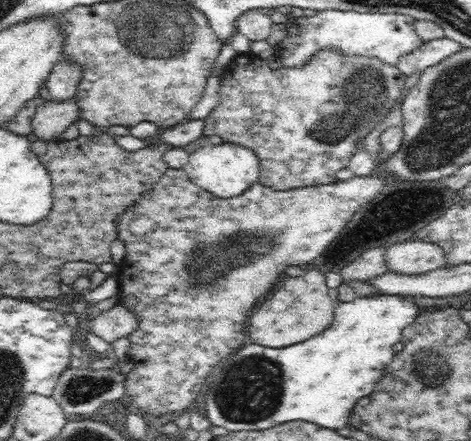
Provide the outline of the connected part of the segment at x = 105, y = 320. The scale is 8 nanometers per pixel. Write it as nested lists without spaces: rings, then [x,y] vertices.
[[[117,303],[112,308],[100,312],[90,322],[90,331],[106,342],[112,343],[118,338],[127,337],[138,328],[138,315],[128,307]]]

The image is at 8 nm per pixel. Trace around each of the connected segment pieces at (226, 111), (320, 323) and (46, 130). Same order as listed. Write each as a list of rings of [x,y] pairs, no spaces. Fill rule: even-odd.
[[[332,48],[319,50],[305,65],[294,69],[270,68],[268,60],[252,52],[236,55],[221,75],[220,104],[205,118],[204,136],[218,135],[223,142],[250,148],[259,159],[258,181],[283,191],[337,181],[338,170],[349,167],[360,138],[365,138],[388,115],[406,82],[406,75],[372,56],[342,55]]]
[[[305,267],[304,276],[283,277],[275,289],[276,292],[271,292],[268,298],[265,298],[259,305],[256,305],[249,314],[249,320],[246,324],[248,342],[265,347],[282,348],[298,344],[298,342],[304,342],[306,339],[320,334],[332,324],[335,308],[339,303],[330,299],[328,289],[324,273],[316,270],[316,268],[308,270],[308,267]]]
[[[74,99],[64,102],[46,101],[37,107],[33,117],[32,133],[47,143],[59,140],[60,135],[70,125],[76,124],[81,119],[80,114],[80,108]]]

